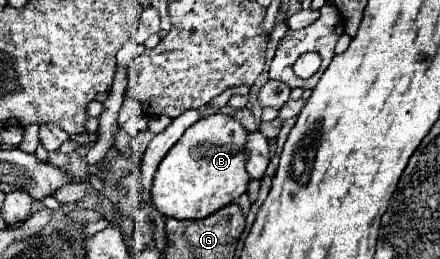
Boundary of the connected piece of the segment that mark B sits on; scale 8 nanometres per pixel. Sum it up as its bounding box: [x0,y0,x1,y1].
[151,114,247,220]

